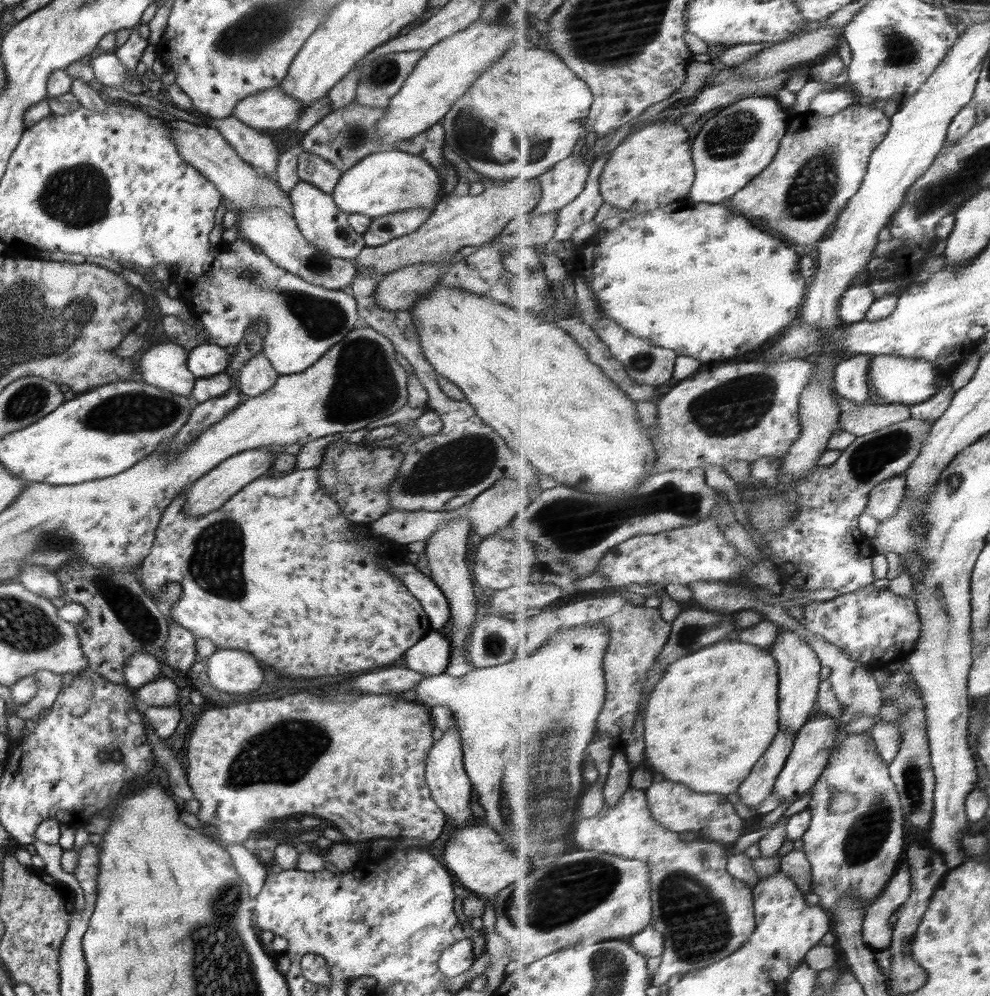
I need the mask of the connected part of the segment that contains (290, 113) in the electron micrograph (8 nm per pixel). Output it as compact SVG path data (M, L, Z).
M279 85L243 98L232 115L253 129L268 132L293 127L302 112L302 101L282 91Z

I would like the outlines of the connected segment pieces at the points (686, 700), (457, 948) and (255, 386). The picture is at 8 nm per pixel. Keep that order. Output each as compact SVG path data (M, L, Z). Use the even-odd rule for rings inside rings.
M723 641L717 645L707 647L706 649L698 650L692 656L684 657L674 666L670 665L670 674L668 672L665 677L658 683L656 690L652 694L650 700L650 710L646 714L646 734L648 746L648 762L662 772L668 780L676 780L676 782L684 782L691 789L702 793L724 793L726 795L732 792L739 792L739 787L742 787L744 781L753 773L754 767L758 764L761 758L768 752L768 749L773 745L778 734L782 730L781 726L781 666L778 659L769 648L764 648L751 644L750 642Z
M460 939L442 949L438 969L446 979L465 973L475 961L471 939Z
M258 352L255 356L248 358L237 373L238 387L242 398L254 398L269 390L279 375L274 371L268 358Z

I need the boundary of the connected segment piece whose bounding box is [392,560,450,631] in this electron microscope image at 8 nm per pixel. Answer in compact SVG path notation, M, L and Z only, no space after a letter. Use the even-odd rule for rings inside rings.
M402 560L404 564L394 564L392 570L398 574L406 588L421 603L430 622L430 629L439 631L450 621L450 605L440 587L418 567Z

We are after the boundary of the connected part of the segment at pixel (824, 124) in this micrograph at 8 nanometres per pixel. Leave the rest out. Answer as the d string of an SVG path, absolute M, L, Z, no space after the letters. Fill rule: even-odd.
M856 102L834 116L814 118L798 134L788 133L773 165L732 197L736 214L764 220L772 233L790 238L794 245L820 243L856 196L869 173L873 154L886 140L893 117L882 108L870 108Z

